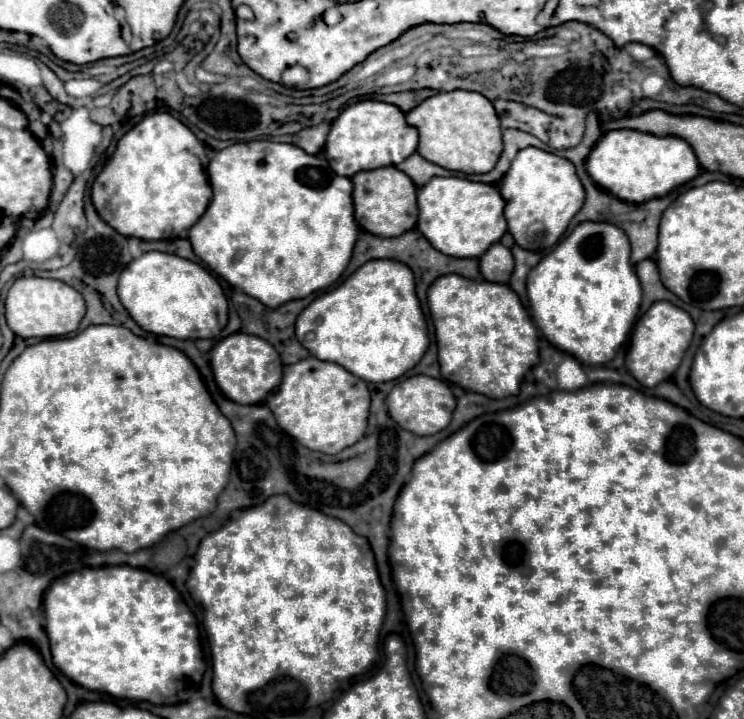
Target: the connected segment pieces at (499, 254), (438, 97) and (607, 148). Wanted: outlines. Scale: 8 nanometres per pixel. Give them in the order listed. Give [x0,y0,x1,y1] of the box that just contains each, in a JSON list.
[[480,242,514,284],[406,90,502,174],[586,130,700,204]]

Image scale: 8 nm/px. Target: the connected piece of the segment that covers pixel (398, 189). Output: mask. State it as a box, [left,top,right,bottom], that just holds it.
[352,166,418,236]

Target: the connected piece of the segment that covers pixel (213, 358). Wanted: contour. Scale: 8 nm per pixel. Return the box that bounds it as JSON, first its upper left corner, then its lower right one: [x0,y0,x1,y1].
[210,332,282,404]

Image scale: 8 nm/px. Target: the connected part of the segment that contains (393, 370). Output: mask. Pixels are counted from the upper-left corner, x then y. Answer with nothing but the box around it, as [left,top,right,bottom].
[296,260,430,382]

